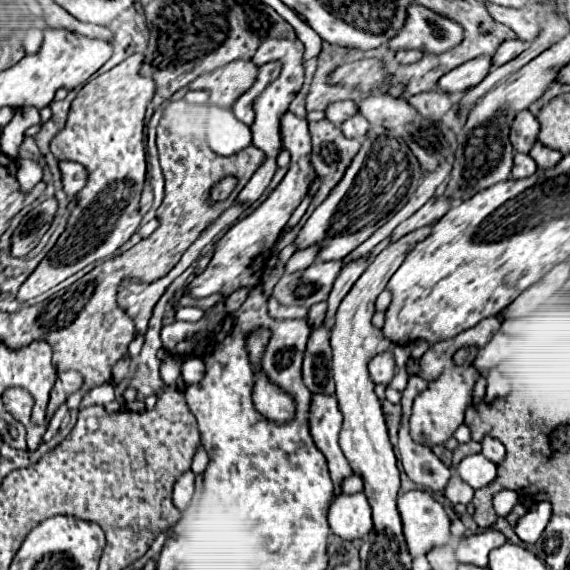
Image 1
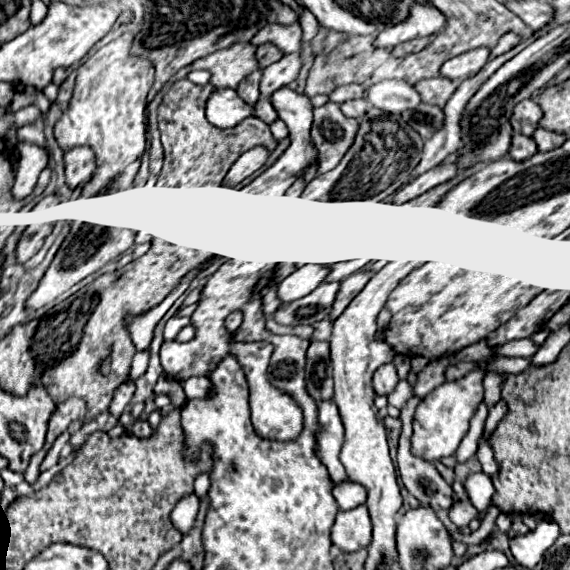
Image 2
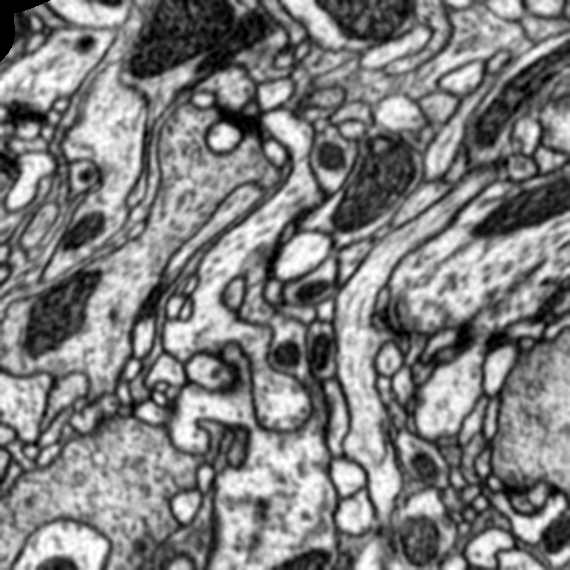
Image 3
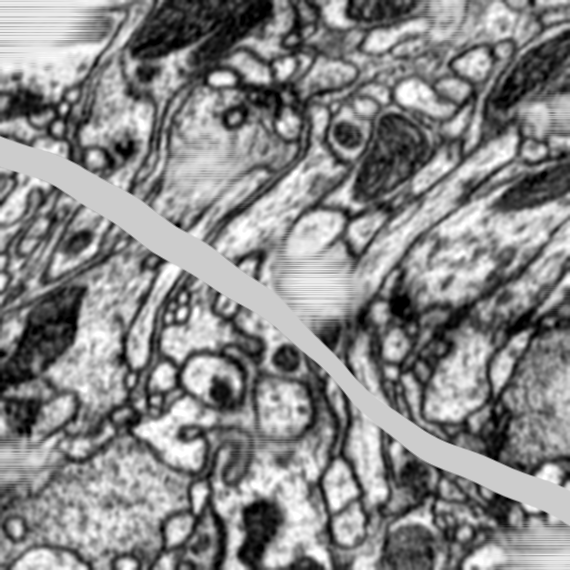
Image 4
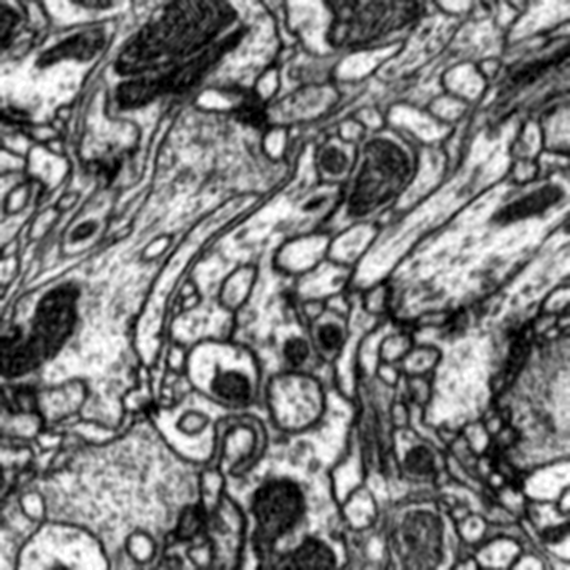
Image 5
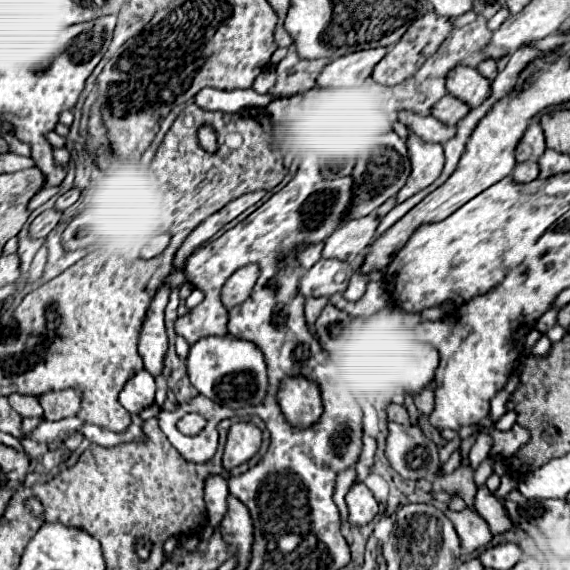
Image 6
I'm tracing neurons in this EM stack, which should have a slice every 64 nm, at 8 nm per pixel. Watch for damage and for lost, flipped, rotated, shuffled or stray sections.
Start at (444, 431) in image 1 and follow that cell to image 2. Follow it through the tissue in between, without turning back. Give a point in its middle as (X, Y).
(438, 425)

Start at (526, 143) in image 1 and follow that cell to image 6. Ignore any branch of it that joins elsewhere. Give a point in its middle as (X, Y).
(530, 147)

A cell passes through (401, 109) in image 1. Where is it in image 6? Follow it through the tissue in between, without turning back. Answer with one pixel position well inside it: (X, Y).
(432, 131)

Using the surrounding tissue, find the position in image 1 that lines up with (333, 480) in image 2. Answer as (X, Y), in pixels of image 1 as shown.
(334, 466)

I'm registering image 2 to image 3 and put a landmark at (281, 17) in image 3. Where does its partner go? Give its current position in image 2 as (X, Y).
(282, 0)

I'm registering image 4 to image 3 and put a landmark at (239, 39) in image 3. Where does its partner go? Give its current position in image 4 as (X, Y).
(253, 17)

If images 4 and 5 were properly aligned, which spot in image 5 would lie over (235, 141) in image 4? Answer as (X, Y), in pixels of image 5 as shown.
(222, 162)

